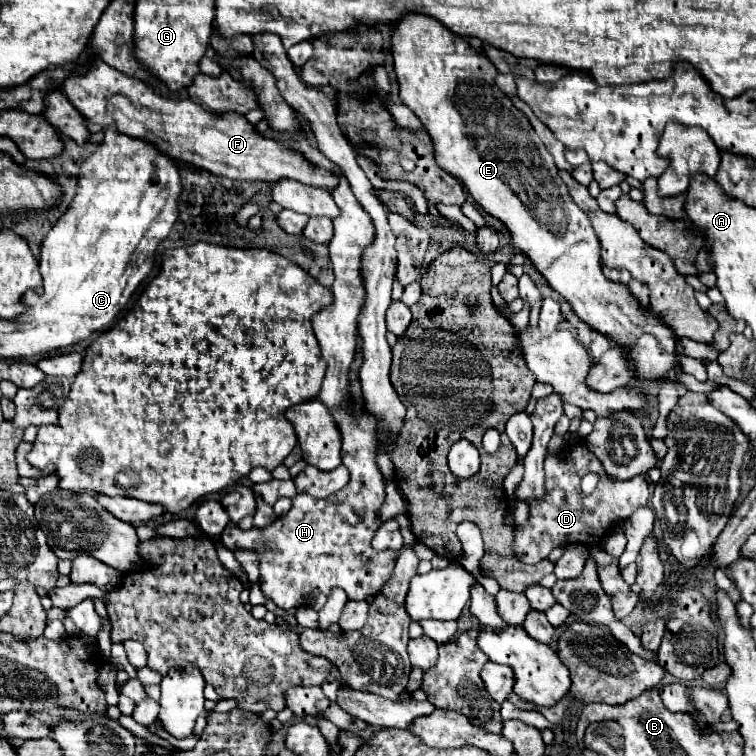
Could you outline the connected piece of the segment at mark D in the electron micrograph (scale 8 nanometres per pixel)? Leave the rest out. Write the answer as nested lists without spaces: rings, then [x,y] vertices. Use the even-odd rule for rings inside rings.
[[[569,443],[559,453],[547,453],[545,457],[545,495],[541,499],[527,501],[529,505],[529,521],[525,525],[515,527],[515,557],[525,561],[527,565],[535,565],[549,557],[555,547],[581,543],[589,549],[589,557],[595,561],[599,569],[599,581],[603,591],[609,595],[613,611],[619,619],[627,617],[639,603],[639,595],[631,591],[631,587],[623,581],[619,573],[619,559],[603,553],[599,549],[599,541],[611,533],[611,529],[625,521],[637,507],[647,505],[649,501],[649,479],[633,477],[629,481],[615,481],[603,473],[603,465],[597,457],[587,449],[585,443]],[[587,473],[597,473],[599,483],[593,493],[581,491],[581,479]]]

